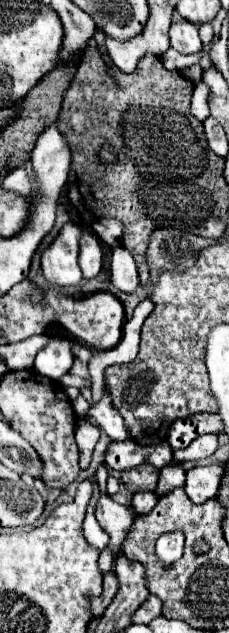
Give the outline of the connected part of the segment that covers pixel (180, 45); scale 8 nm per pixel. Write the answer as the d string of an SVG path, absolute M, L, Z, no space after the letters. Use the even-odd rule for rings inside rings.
M176 20L170 26L170 48L182 54L196 54L202 50L202 42L198 36L198 26L188 20Z

